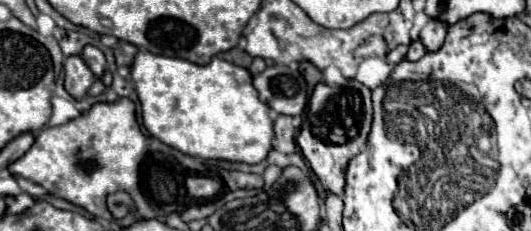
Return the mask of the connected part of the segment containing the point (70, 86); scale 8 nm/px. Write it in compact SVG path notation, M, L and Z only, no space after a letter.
M79 55L65 59L65 91L73 99L83 99L87 95L87 89L93 85L95 77L85 65L85 61Z

